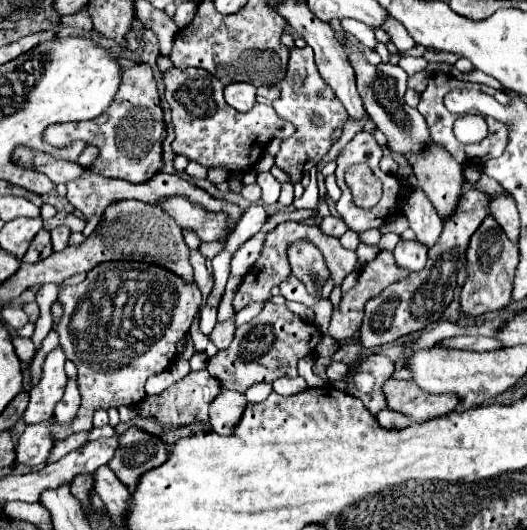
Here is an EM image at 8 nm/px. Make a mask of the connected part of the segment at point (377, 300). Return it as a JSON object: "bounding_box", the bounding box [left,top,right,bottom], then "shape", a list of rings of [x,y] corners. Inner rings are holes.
{"bounding_box":[359,189,489,347],"shape":[[[477,189],[465,191],[465,195],[461,195],[461,203],[457,205],[457,211],[453,211],[455,215],[449,215],[449,219],[445,219],[445,229],[439,241],[435,243],[435,247],[429,249],[429,263],[425,265],[425,269],[419,273],[411,273],[409,277],[389,285],[385,291],[381,291],[381,295],[369,299],[369,303],[365,305],[365,319],[359,329],[363,347],[393,343],[399,337],[413,331],[421,331],[427,325],[437,323],[441,319],[441,313],[453,301],[457,273],[467,263],[465,251],[469,239],[477,231],[481,221],[487,217],[487,203],[489,203],[487,193],[481,193]]]}

